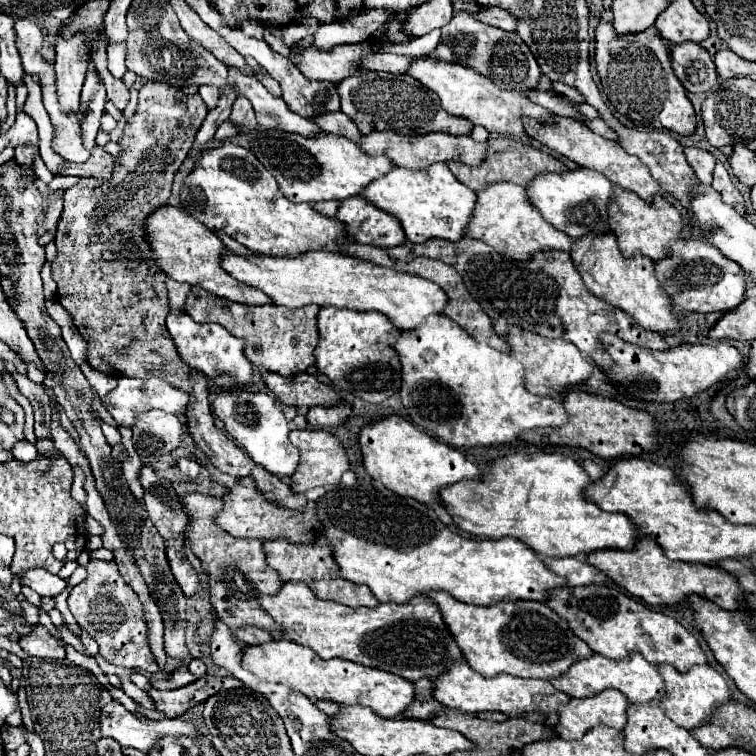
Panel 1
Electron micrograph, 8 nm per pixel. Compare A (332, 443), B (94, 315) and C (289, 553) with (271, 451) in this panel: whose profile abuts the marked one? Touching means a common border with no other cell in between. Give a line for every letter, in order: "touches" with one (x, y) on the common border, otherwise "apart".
A: touches (297, 452)
B: touches (252, 458)
C: apart

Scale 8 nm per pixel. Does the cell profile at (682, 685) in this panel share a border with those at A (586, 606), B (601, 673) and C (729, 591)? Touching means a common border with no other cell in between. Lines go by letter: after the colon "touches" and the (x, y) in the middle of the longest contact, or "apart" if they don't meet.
A: touches (677, 669)
B: touches (662, 681)
C: apart

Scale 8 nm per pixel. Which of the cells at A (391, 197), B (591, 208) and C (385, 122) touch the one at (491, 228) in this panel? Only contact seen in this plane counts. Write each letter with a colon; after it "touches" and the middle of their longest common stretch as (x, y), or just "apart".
A: touches (471, 215)
B: touches (544, 218)
C: apart

